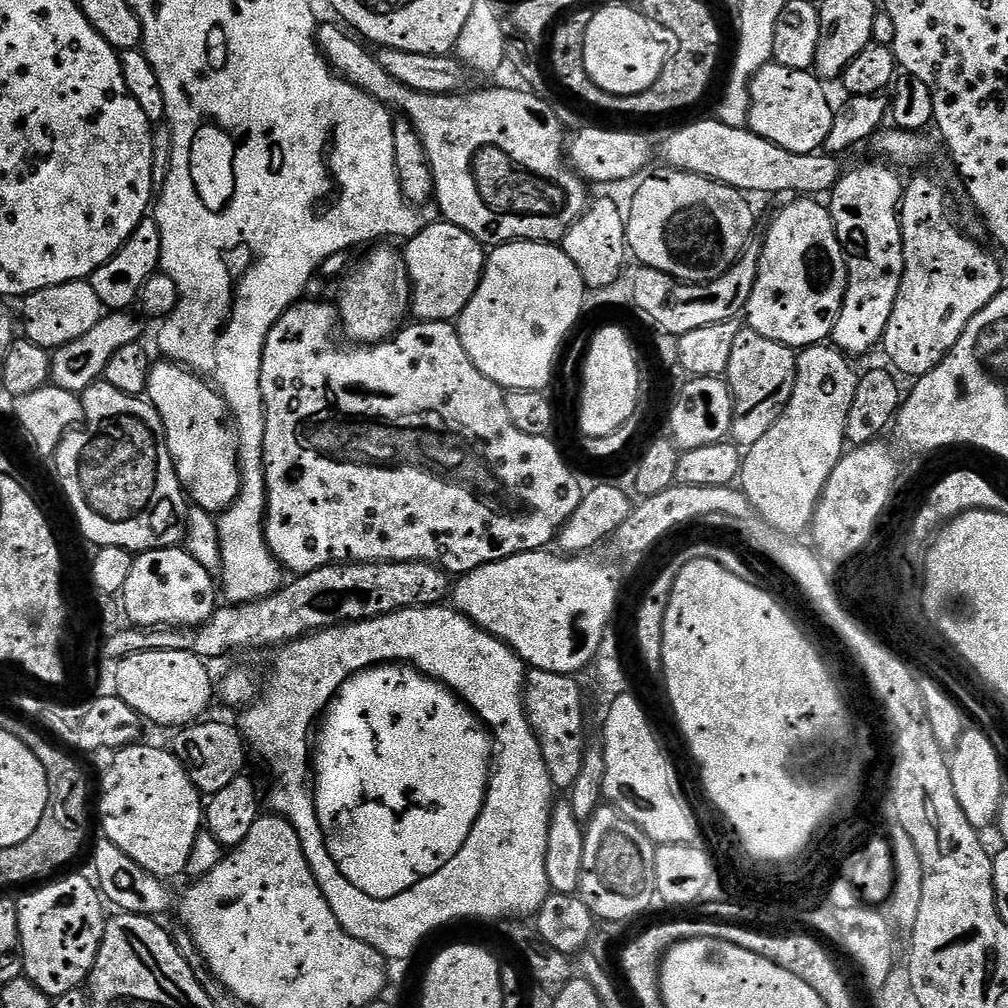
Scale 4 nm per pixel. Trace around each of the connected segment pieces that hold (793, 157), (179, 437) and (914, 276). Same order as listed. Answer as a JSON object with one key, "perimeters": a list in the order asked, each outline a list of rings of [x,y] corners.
{"perimeters":[[[[718,118],[712,120],[700,120],[697,124],[688,124],[680,128],[664,144],[665,165],[681,172],[693,172],[699,176],[705,176],[711,180],[717,180],[719,184],[728,184],[739,192],[753,194],[752,192],[796,192],[792,194],[820,194],[816,192],[831,193],[832,187],[840,181],[842,167],[835,155],[817,154],[807,152],[798,154],[762,138],[758,133],[748,128],[735,128],[726,126]]],[[[153,363],[152,373],[148,376],[146,399],[156,409],[159,423],[164,423],[162,436],[166,441],[166,452],[170,457],[171,467],[178,474],[187,499],[195,507],[213,514],[223,514],[240,493],[240,446],[230,409],[224,397],[203,376],[182,364],[163,363]]],[[[916,176],[907,181],[904,197],[900,200],[900,233],[904,243],[904,281],[900,283],[900,293],[884,331],[882,349],[888,355],[887,363],[901,377],[919,378],[942,362],[958,338],[962,338],[962,330],[966,330],[970,318],[974,318],[978,310],[985,308],[999,294],[1006,280],[1000,273],[999,262],[952,221],[943,186],[928,176]]]]}

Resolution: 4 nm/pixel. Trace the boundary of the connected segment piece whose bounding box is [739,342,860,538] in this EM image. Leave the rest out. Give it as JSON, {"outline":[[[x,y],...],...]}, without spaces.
{"outline":[[[831,343],[811,344],[796,357],[796,381],[790,394],[790,402],[784,413],[774,422],[774,426],[758,442],[747,449],[744,466],[740,469],[739,483],[748,496],[755,515],[763,523],[783,532],[786,536],[799,537],[799,532],[807,533],[812,526],[812,516],[816,513],[816,503],[824,493],[826,482],[838,466],[846,451],[846,418],[850,406],[854,406],[854,394],[858,390],[860,376],[852,369],[853,361]]]}

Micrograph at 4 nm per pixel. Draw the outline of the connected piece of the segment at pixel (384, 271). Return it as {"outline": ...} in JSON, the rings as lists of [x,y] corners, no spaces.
{"outline":[[[384,246],[373,247],[373,252],[339,281],[340,293],[334,299],[343,335],[345,332],[360,346],[389,339],[405,323],[404,315],[407,317],[410,312],[410,285],[403,255],[397,249],[395,252],[392,248],[380,247]]]}

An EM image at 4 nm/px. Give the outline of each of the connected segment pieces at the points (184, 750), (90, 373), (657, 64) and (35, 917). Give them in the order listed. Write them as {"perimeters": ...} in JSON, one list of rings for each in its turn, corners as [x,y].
{"perimeters":[[[[207,720],[181,727],[175,733],[177,736],[174,751],[184,769],[190,774],[197,790],[210,798],[218,794],[218,790],[230,786],[230,782],[234,782],[234,778],[238,778],[245,771],[246,741],[239,727],[232,725],[231,728],[230,725],[223,724],[220,720]]],[[[128,310],[109,311],[100,319],[98,326],[90,330],[90,334],[82,334],[82,338],[74,338],[74,342],[66,342],[66,346],[55,349],[50,356],[51,383],[62,390],[70,390],[77,394],[83,394],[89,386],[97,383],[103,377],[110,358],[114,358],[114,354],[122,350],[122,346],[130,346],[141,339],[144,328],[140,325],[139,318],[131,316],[132,314]]],[[[608,4],[591,13],[584,32],[582,70],[590,74],[592,83],[615,96],[637,96],[654,86],[670,56],[669,49],[664,49],[656,37],[653,21],[641,9],[640,12],[628,4]]],[[[84,876],[55,880],[29,896],[19,897],[16,906],[23,975],[53,998],[77,991],[91,977],[106,923],[106,900],[93,881],[91,884]]]]}

